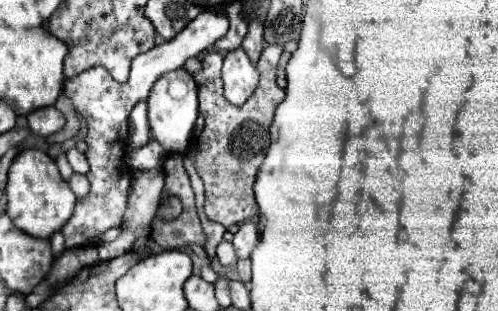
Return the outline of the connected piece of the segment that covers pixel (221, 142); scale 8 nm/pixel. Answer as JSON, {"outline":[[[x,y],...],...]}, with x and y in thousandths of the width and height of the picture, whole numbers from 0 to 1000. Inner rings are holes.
{"outline":[[[564,141],[532,148],[520,193],[520,277],[484,347],[468,341],[448,309],[444,232],[436,232],[436,212],[448,206],[448,180],[440,167],[416,174],[408,186],[408,225],[392,238],[392,264],[400,277],[400,360],[412,399],[392,437],[380,495],[388,502],[392,547],[412,592],[412,688],[420,707],[440,714],[452,733],[520,688],[508,630],[508,585],[540,476],[540,405],[548,392],[552,347],[572,315],[572,289],[564,289],[552,264],[552,219],[564,167]]]}

